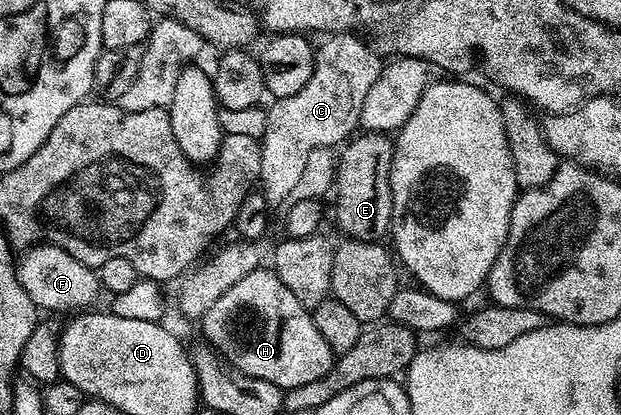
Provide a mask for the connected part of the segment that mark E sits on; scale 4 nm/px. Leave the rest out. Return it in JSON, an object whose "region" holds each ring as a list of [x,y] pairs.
{"region":[[[361,131],[340,150],[342,153],[336,158],[337,225],[345,232],[346,238],[380,242],[381,236],[390,232],[393,223],[393,143],[394,138],[388,133]]]}

